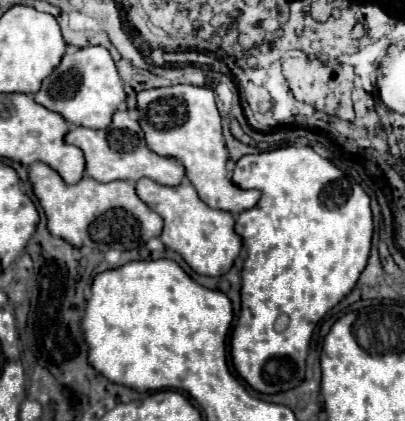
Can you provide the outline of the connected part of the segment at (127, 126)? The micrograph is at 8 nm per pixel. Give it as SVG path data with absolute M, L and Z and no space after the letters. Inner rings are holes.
M118 110L114 114L112 124L106 130L92 130L92 128L74 128L66 136L68 144L78 146L86 156L86 176L92 176L98 182L112 182L112 180L128 180L136 182L140 178L150 178L164 186L178 186L184 178L184 166L178 158L166 158L154 154L144 144L144 132L138 120L130 118L126 110ZM134 140L140 140L134 148Z

